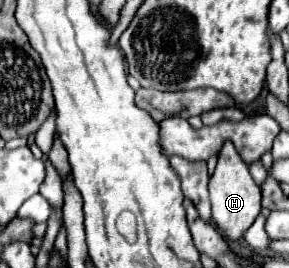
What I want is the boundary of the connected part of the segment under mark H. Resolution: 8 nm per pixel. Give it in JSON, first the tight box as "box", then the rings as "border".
{"box":[208,141,260,239],"border":[[[228,141],[220,149],[218,165],[210,177],[208,191],[210,191],[214,225],[224,231],[226,239],[240,239],[260,213],[260,187],[254,183],[248,165],[242,161],[242,157],[238,157],[238,151]]]}

